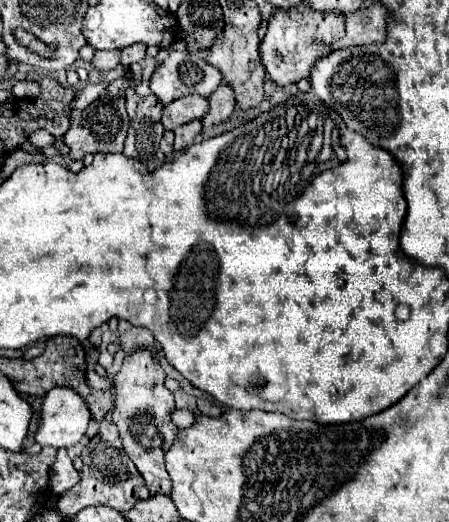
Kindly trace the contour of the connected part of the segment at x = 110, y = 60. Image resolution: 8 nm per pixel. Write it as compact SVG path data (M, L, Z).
M96 52L92 58L92 68L100 70L100 72L108 72L112 68L116 68L120 62L120 52Z

